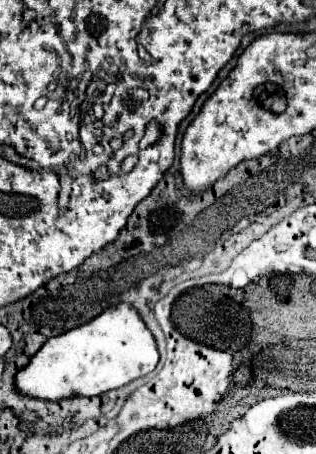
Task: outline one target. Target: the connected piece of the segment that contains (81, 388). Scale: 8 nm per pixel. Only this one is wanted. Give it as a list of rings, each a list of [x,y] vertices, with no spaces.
[[[115,304],[95,316],[89,324],[49,338],[31,362],[17,372],[17,390],[41,400],[61,400],[71,396],[99,396],[121,388],[135,378],[155,370],[159,352],[153,334],[131,304]]]

